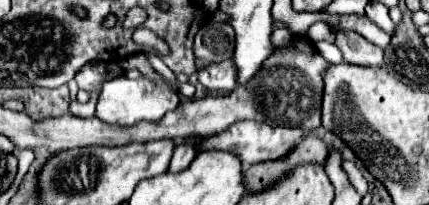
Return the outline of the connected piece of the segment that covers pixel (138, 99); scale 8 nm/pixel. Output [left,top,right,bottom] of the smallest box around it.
[96,76,180,126]

